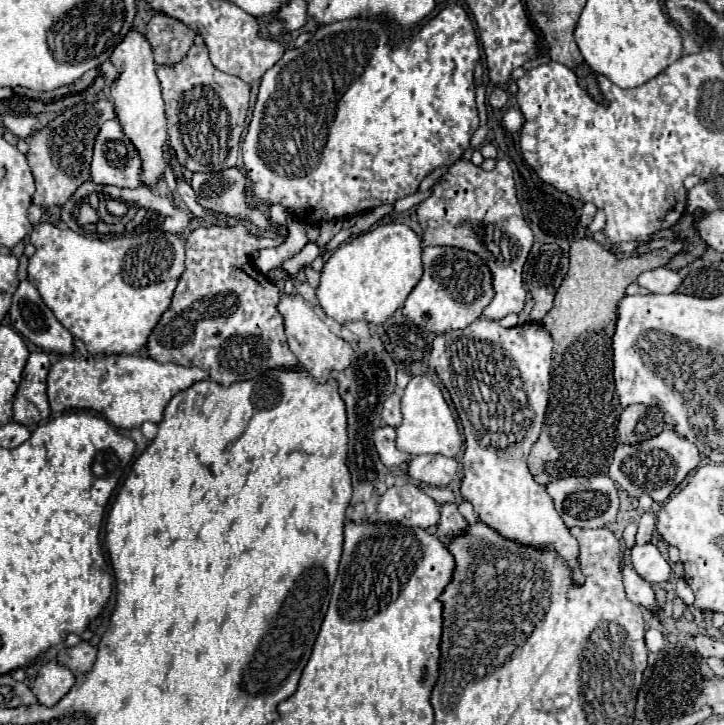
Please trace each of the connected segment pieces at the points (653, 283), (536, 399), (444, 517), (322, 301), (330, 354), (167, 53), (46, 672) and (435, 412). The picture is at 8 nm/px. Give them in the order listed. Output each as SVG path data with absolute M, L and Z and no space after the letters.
M659 267L653 271L645 271L639 275L637 283L645 289L649 289L651 293L675 293L679 289L679 285L683 283L683 279L679 277L679 273L667 267Z
M481 317L465 329L437 335L431 345L429 367L435 369L449 389L463 423L463 499L469 501L479 519L501 537L539 551L553 547L571 569L571 581L581 585L585 577L577 567L577 541L555 511L553 499L545 487L535 483L527 467L527 455L545 419L551 381L551 349L553 337L539 323L505 329L497 321Z
M441 505L441 521L435 531L437 537L441 537L443 541L449 541L459 535L465 535L467 531L469 531L469 525L457 511L457 505Z
M405 223L379 225L373 231L361 233L355 239L339 245L327 259L317 299L325 315L337 323L369 321L375 325L385 323L413 291L423 273L421 237Z
M283 293L281 299L279 299L279 303L277 303L277 311L283 317L283 325L285 325L289 349L295 353L295 357L299 359L299 363L315 379L321 379L321 375L325 371L341 371L341 369L349 367L349 363L353 361L353 349L349 347L347 341L343 341L339 335L335 335L321 321L321 317L313 311L313 307L307 305L307 301L301 295L297 295L297 293Z
M155 13L143 31L145 39L153 47L157 67L173 67L181 63L195 41L195 33L181 21Z
M51 661L39 669L39 675L33 683L33 695L41 705L53 707L59 699L63 699L69 693L73 685L75 685L73 673L69 673L69 669L65 669L63 665Z
M417 375L411 377L409 385L405 387L405 393L401 397L401 413L403 421L397 427L397 447L411 457L425 455L425 453L441 453L447 457L455 457L463 445L457 421L441 393L441 389L427 377Z

